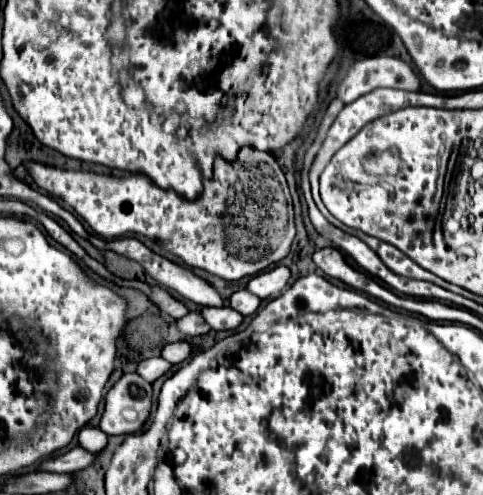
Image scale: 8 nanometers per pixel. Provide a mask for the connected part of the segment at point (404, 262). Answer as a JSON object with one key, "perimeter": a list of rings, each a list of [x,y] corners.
{"perimeter":[[[378,242],[378,244],[374,246],[374,252],[380,256],[380,260],[382,260],[392,272],[396,272],[396,274],[400,274],[400,276],[408,276],[408,278],[416,278],[416,280],[428,280],[428,282],[438,284],[438,286],[442,286],[442,288],[446,288],[446,290],[450,290],[450,292],[456,292],[456,294],[462,292],[460,286],[448,284],[446,280],[434,276],[432,272],[420,268],[416,262],[412,262],[404,252],[400,252],[400,250],[398,250],[396,246],[392,246],[392,244]]]}

